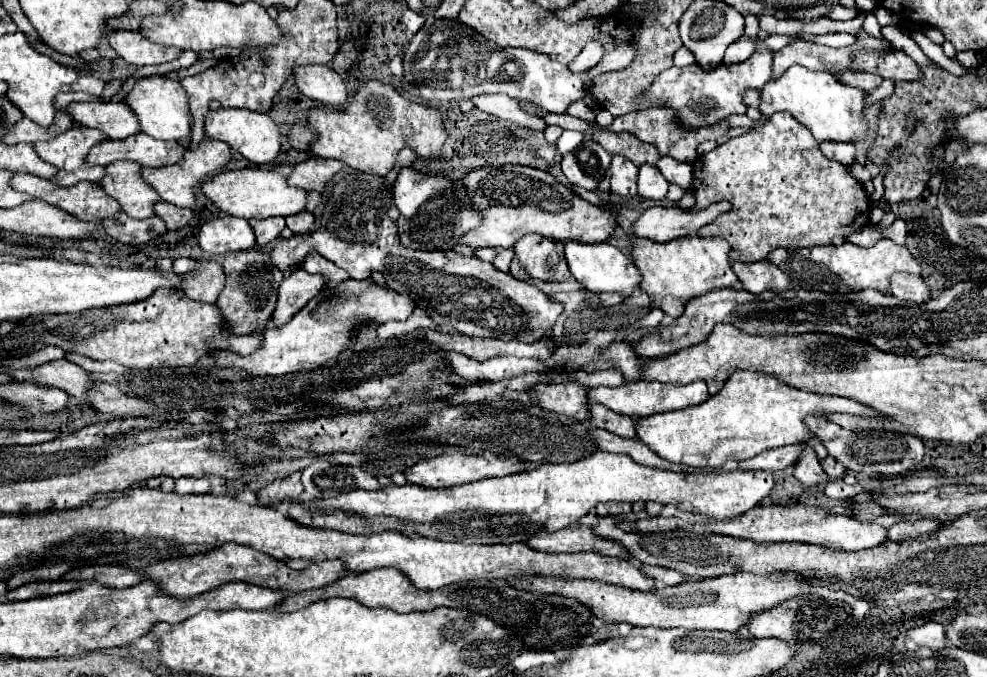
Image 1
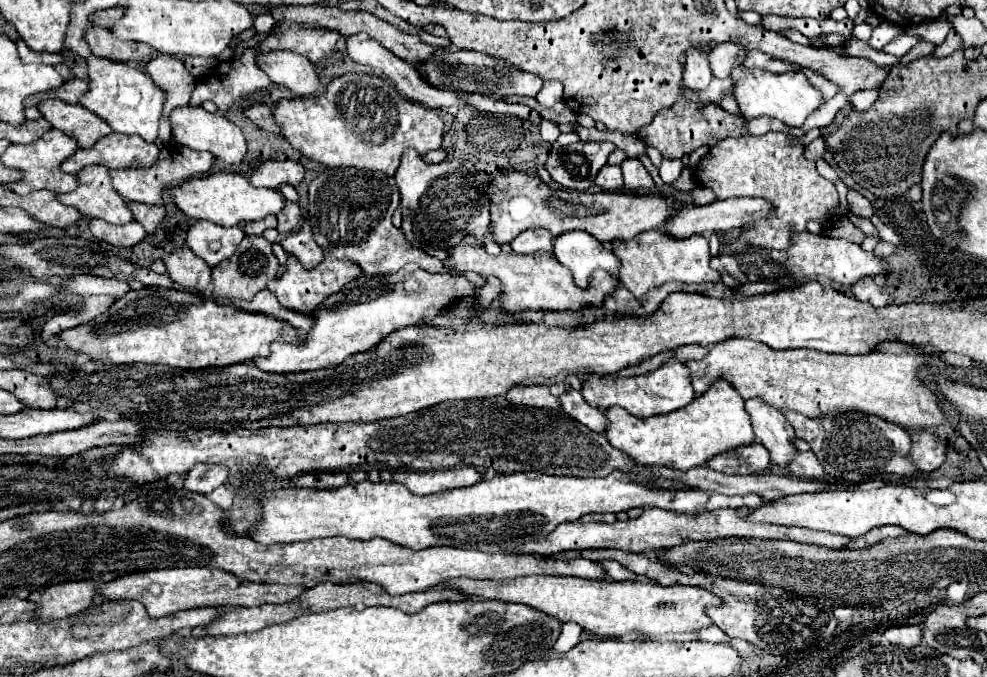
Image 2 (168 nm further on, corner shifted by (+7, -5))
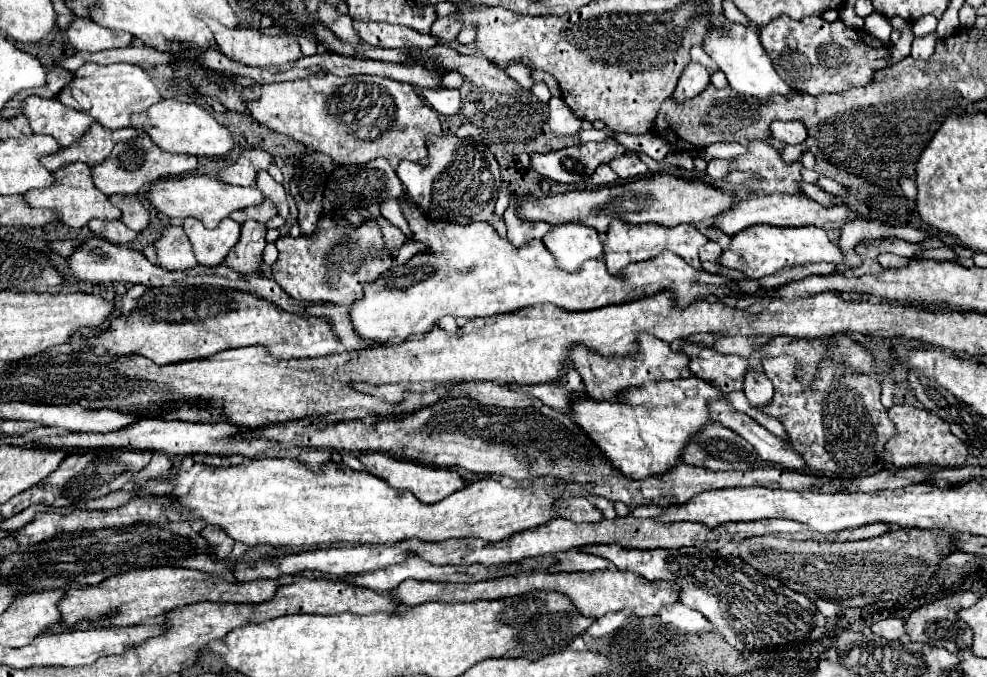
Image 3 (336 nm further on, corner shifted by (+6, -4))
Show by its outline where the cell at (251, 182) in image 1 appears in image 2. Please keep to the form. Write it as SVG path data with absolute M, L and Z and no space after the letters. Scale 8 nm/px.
M210 174L202 178L186 180L174 188L170 188L170 196L174 204L188 216L196 220L210 220L224 228L236 226L242 220L262 220L268 214L278 214L284 208L284 196L278 190L256 188L250 184L248 176L242 174Z

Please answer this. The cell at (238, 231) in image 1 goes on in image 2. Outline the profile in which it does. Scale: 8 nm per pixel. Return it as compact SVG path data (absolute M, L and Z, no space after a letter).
M198 220L188 228L186 244L208 266L216 266L236 252L242 238L244 238L244 232L238 226L222 228L208 220Z

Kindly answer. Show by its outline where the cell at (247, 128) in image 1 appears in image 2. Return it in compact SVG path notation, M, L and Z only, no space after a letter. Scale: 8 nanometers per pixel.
M182 106L174 108L168 114L170 126L172 126L172 138L180 146L188 146L192 150L206 150L214 158L226 162L226 164L240 164L242 158L246 156L246 140L244 134L240 132L238 126L234 126L230 120L226 120L220 114L210 114L202 106Z

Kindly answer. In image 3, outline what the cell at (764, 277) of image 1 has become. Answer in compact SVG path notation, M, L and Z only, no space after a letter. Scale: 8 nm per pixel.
M709 241L707 245L701 247L701 253L699 253L701 261L711 261L711 263L717 263L719 257L721 257L721 247L713 241Z

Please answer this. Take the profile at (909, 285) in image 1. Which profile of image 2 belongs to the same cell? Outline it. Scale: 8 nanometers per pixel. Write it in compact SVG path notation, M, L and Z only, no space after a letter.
M864 278L860 282L856 282L856 286L852 286L852 294L862 300L862 302L870 302L872 306L886 306L888 302L892 302L892 298L888 296L886 290L880 290L872 278Z

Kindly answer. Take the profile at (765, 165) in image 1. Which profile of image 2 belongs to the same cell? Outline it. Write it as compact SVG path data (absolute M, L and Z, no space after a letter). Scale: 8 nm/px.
M768 132L764 136L724 138L700 160L696 168L696 180L702 186L712 188L720 200L736 196L760 196L774 204L770 218L750 224L746 232L722 232L726 240L736 240L728 244L722 254L734 254L734 250L746 248L748 244L786 250L790 246L792 234L804 232L808 220L814 218L818 222L826 222L830 218L828 208L838 206L838 192L834 184L818 174L814 162L804 158L804 146L790 144L790 140L792 136L780 132Z

